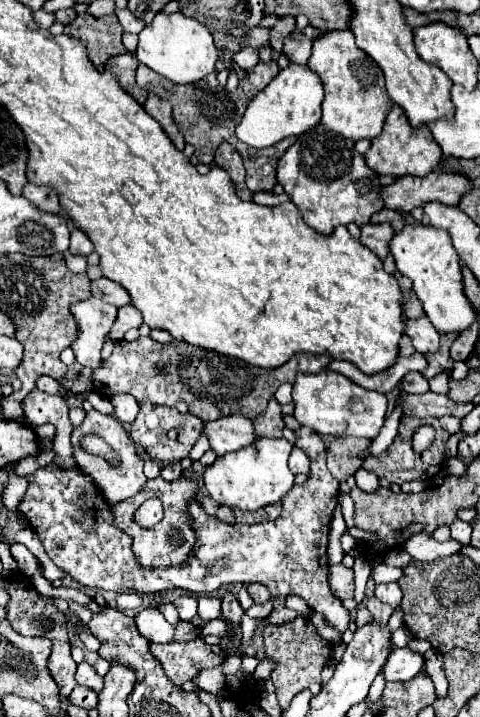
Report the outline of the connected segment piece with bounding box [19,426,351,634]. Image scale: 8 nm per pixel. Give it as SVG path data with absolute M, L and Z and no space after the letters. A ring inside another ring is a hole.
M305 426L295 430L295 436L297 436L295 446L301 448L303 452L307 452L307 456L311 458L311 472L309 472L309 478L303 484L295 484L287 492L287 496L281 502L283 504L281 516L275 518L275 520L251 524L251 526L249 524L225 524L225 522L205 514L201 504L193 500L193 502L189 502L189 514L193 518L197 542L195 542L195 548L191 552L189 560L181 566L175 566L175 568L143 570L137 564L137 560L133 558L133 552L131 552L131 536L127 536L125 532L117 530L111 524L113 516L111 516L111 508L109 508L107 500L103 498L103 494L95 486L95 482L89 476L85 476L85 472L81 472L79 468L77 470L63 470L63 468L51 464L43 470L37 470L33 476L27 478L29 488L27 488L23 502L19 504L19 510L31 520L31 526L33 526L33 530L37 530L49 558L61 570L65 570L71 578L81 582L83 586L113 590L113 592L129 592L129 590L161 592L161 590L167 590L167 588L185 588L185 590L197 592L197 594L211 594L221 584L259 582L259 584L269 588L271 598L289 596L289 594L301 596L313 612L323 614L327 618L327 622L343 634L349 628L350 611L341 604L341 600L337 596L333 596L333 592L327 584L327 576L329 576L327 538L329 538L329 524L331 524L331 518L333 518L333 510L337 506L339 484L337 484L337 480L333 480L333 474L325 468L325 452L327 450L325 450L321 436L317 436L317 432L313 432L311 428L305 428Z

